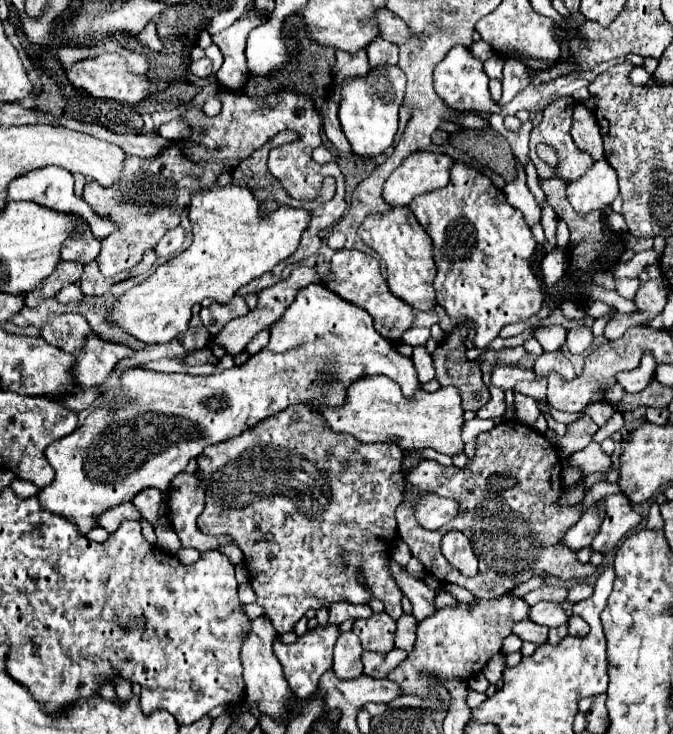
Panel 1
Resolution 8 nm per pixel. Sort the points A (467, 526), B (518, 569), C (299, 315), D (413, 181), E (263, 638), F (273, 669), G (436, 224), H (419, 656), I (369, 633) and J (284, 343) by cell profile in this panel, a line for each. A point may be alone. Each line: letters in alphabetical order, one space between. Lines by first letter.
A B
C J
D
E F
G
H
I

